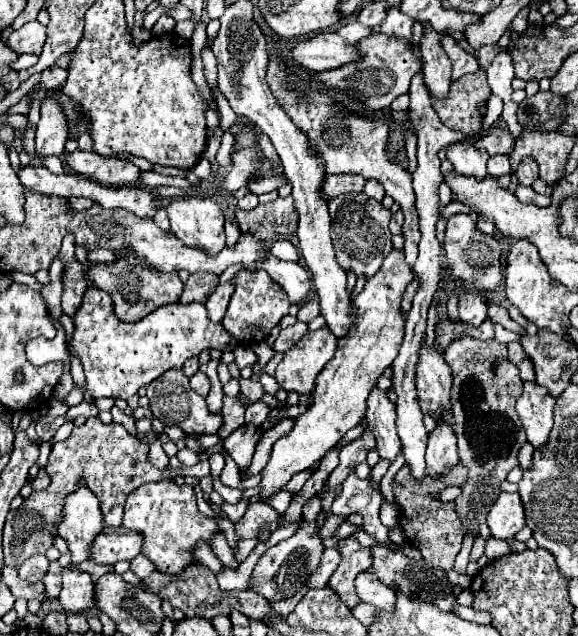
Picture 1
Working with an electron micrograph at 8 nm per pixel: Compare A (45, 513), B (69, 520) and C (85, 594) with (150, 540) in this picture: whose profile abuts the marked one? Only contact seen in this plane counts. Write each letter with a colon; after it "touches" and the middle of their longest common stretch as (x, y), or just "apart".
A: touches (136, 488)
B: apart
C: apart

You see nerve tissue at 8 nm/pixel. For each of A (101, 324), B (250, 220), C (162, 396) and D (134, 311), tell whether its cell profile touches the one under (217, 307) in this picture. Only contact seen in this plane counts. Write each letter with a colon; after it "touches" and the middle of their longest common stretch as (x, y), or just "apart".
A: touches (208, 316)
B: apart
C: apart
D: apart

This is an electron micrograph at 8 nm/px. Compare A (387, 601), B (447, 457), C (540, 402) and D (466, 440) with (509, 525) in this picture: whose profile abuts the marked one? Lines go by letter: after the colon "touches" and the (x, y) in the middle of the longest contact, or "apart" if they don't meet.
A: apart
B: apart
C: apart
D: touches (488, 512)

